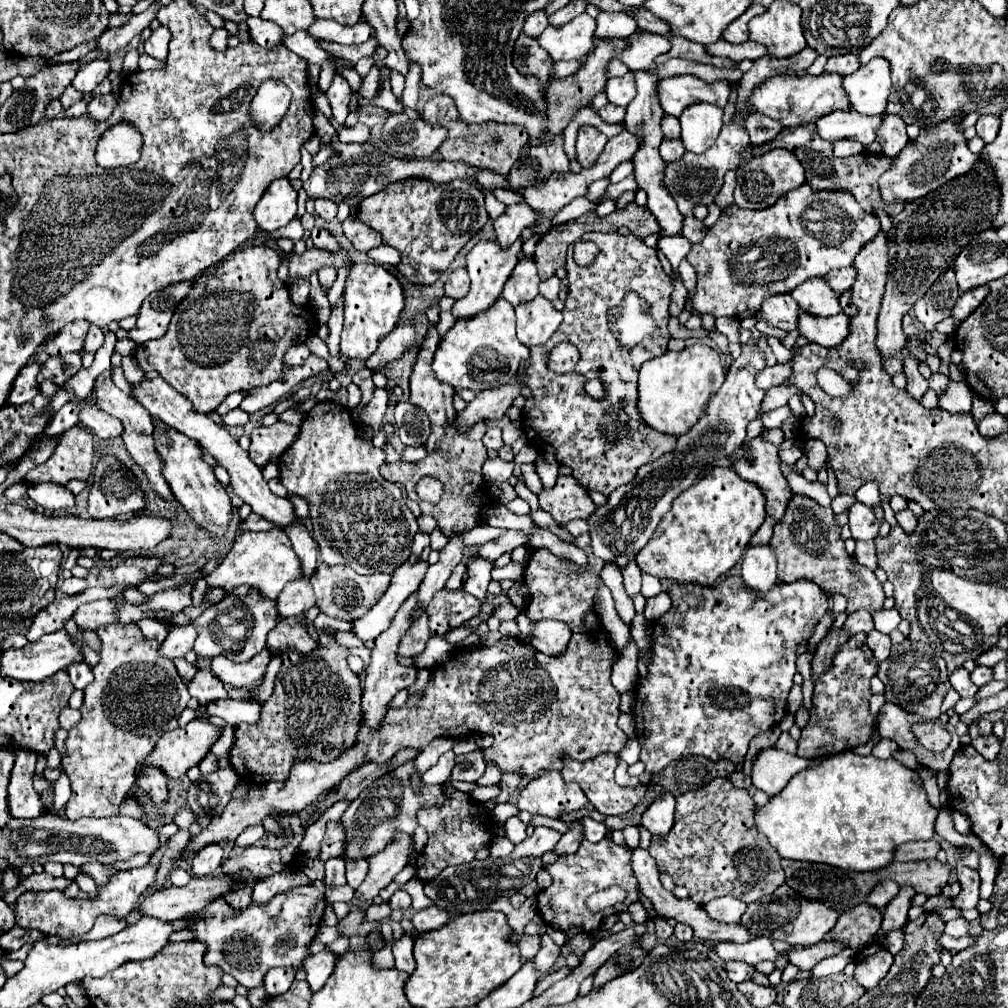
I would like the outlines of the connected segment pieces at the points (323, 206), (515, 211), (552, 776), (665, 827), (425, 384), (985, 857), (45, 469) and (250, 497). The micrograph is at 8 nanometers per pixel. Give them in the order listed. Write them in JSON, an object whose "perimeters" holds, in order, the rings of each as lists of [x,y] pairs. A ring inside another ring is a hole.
{"perimeters":[[[[316,199],[316,213],[322,217],[322,219],[326,219],[326,221],[330,221],[330,219],[334,219],[336,217],[336,203],[334,201],[330,201],[330,199]]],[[[526,203],[518,205],[508,205],[506,211],[494,221],[494,231],[496,231],[496,243],[502,249],[508,249],[522,233],[524,227],[534,225],[536,215]]],[[[546,771],[532,779],[518,799],[518,809],[530,815],[546,815],[560,819],[566,813],[584,809],[588,803],[584,791],[576,783],[564,783],[558,771]]],[[[662,793],[644,811],[642,827],[646,827],[652,835],[666,835],[672,829],[674,813],[676,813],[676,799],[672,797],[672,793]]],[[[436,327],[428,329],[428,335],[420,347],[412,377],[410,377],[410,403],[420,407],[422,411],[426,411],[426,415],[430,417],[432,423],[432,435],[428,437],[428,445],[426,451],[428,455],[422,461],[416,463],[406,463],[406,461],[396,461],[396,463],[384,463],[380,467],[380,473],[384,479],[388,481],[396,481],[398,485],[406,487],[408,499],[416,501],[416,479],[424,477],[424,475],[436,475],[442,483],[444,483],[444,495],[440,499],[440,503],[432,505],[426,501],[420,501],[420,511],[422,515],[432,515],[438,523],[438,527],[442,529],[442,533],[446,537],[454,537],[454,535],[462,535],[464,531],[476,527],[482,521],[482,509],[486,507],[486,503],[490,503],[488,497],[488,487],[482,475],[482,463],[488,459],[488,453],[482,445],[482,437],[486,433],[486,423],[478,421],[474,423],[466,433],[460,433],[456,429],[456,409],[452,405],[454,399],[454,389],[450,385],[444,385],[440,381],[436,381],[436,375],[432,371],[432,359],[434,353],[438,349],[440,343],[440,335],[436,333]]],[[[982,853],[979,856],[978,873],[980,876],[980,899],[989,899],[993,893],[994,880],[998,874],[999,858],[993,853]]],[[[72,427],[64,433],[52,457],[26,473],[26,483],[36,485],[48,481],[66,485],[70,479],[88,479],[92,455],[92,433],[86,427]]],[[[162,377],[156,379],[146,379],[140,385],[132,385],[132,395],[136,397],[136,401],[148,409],[150,415],[160,417],[166,425],[174,427],[176,431],[184,433],[186,437],[194,439],[200,449],[204,453],[210,453],[230,475],[230,485],[234,487],[234,493],[252,507],[254,513],[262,515],[268,521],[274,521],[278,527],[286,527],[292,521],[296,521],[294,517],[294,509],[292,503],[286,497],[278,497],[268,489],[268,483],[262,477],[262,471],[256,463],[252,463],[252,459],[248,457],[248,453],[238,445],[238,441],[224,429],[224,425],[212,421],[208,415],[196,413],[196,409],[192,409],[192,403],[188,399],[184,399],[184,395],[180,395],[174,387],[170,387]]]]}

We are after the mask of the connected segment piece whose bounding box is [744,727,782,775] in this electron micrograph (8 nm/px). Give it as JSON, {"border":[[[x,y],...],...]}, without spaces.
{"border":[[[772,727],[760,735],[756,735],[752,741],[750,741],[750,749],[748,749],[748,755],[746,755],[746,761],[744,761],[744,773],[750,775],[752,773],[752,759],[756,755],[756,751],[760,749],[768,749],[768,747],[774,747],[778,737],[780,737],[780,727]]]}

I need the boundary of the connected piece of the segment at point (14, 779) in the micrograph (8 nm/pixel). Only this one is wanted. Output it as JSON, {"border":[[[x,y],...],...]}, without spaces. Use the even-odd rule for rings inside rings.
{"border":[[[16,751],[16,763],[8,785],[8,807],[12,809],[12,817],[34,819],[46,811],[40,795],[32,787],[36,757],[36,753]]]}

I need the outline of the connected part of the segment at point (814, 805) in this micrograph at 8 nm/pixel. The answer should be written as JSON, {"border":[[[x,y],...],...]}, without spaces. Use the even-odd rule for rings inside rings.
{"border":[[[842,751],[824,759],[818,767],[804,769],[792,781],[756,811],[756,825],[764,833],[780,857],[802,859],[812,863],[836,865],[848,871],[876,871],[894,861],[894,853],[902,843],[928,841],[934,835],[934,823],[940,809],[928,803],[922,779],[914,769],[900,765],[896,759],[878,759],[874,755],[860,757],[852,751]]]}

